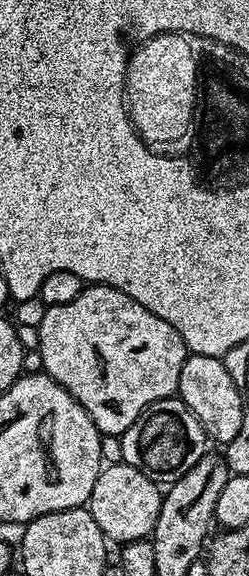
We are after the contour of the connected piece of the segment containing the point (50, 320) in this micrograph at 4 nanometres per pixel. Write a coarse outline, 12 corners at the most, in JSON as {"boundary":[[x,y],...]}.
{"boundary":[[111,286],[38,322],[41,369],[121,436],[177,395],[184,340]]}

